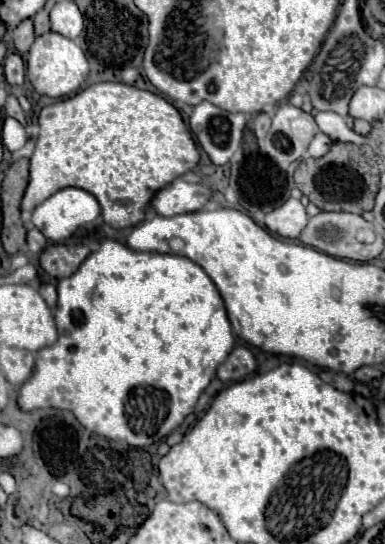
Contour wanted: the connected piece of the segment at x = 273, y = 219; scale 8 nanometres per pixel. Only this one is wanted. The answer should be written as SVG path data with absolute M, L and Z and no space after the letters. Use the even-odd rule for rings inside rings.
M294 198L286 200L286 204L268 212L264 218L266 228L272 234L278 234L282 238L292 238L292 240L302 234L302 230L306 228L306 222L308 222L308 216L302 202Z

